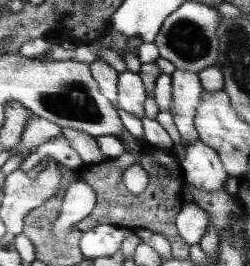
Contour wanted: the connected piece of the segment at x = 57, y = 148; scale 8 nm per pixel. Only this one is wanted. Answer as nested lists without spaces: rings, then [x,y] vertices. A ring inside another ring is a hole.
[[[61,135],[48,143],[34,148],[32,153],[29,153],[23,163],[21,163],[19,169],[27,173],[45,158],[52,158],[58,164],[63,164],[70,169],[77,170],[84,167],[79,155],[69,146],[67,139]]]

